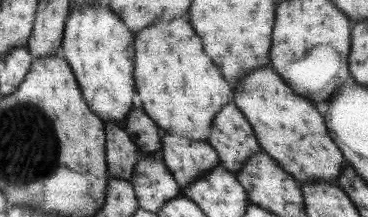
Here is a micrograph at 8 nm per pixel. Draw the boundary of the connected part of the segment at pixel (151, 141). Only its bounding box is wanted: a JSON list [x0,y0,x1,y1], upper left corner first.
[122,105,161,156]

